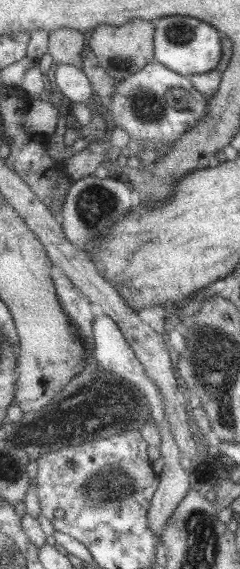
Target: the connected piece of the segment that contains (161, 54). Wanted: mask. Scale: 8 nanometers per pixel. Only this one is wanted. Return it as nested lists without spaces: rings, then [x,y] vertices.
[[[167,16],[159,18],[155,24],[155,40],[153,40],[154,61],[169,70],[190,76],[213,70],[221,56],[219,34],[205,22],[189,16]]]

